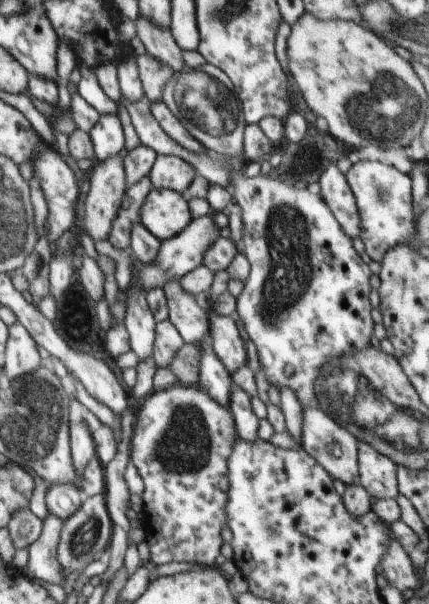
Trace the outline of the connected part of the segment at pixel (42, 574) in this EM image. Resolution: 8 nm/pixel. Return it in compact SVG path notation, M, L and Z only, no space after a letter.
M57 516L45 518L41 535L27 549L29 561L22 573L28 578L63 586L67 574L63 574L56 552L63 524Z

